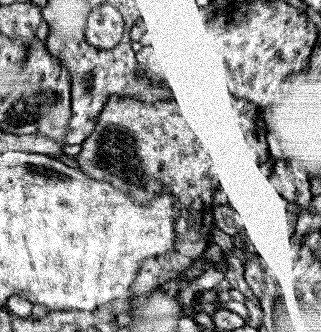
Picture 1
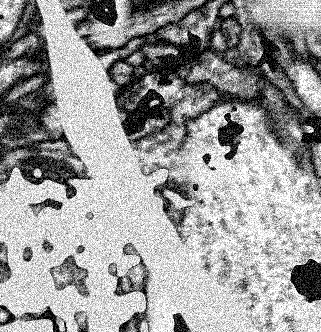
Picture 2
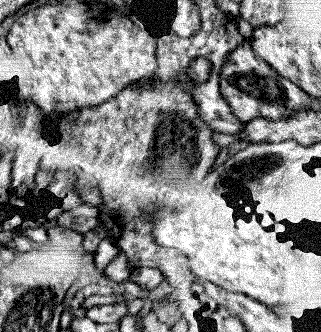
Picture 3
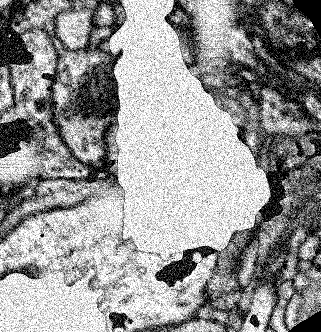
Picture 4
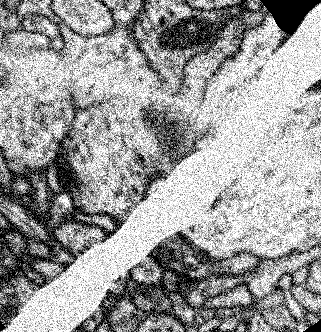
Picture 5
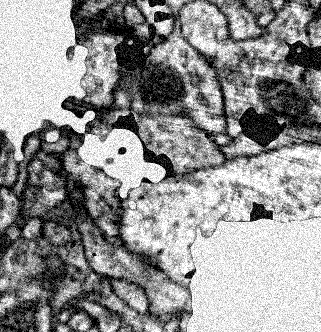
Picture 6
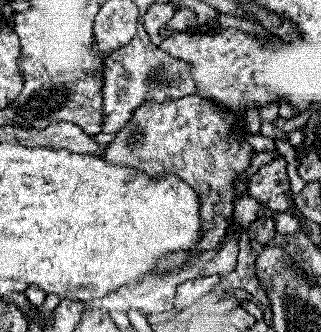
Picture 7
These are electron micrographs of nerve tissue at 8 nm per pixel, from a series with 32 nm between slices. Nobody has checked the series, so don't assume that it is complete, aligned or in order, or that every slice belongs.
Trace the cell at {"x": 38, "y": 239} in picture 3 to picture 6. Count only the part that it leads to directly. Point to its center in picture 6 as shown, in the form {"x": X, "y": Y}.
{"x": 32, "y": 230}

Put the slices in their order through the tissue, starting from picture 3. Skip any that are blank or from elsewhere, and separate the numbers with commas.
3, 1, 5, 7, 6, 4, 2

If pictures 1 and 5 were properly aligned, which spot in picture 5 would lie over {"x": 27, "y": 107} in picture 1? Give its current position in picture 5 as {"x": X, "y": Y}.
{"x": 184, "y": 31}

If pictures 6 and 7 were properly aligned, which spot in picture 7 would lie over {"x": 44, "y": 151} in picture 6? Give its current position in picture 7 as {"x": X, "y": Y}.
{"x": 269, "y": 147}

